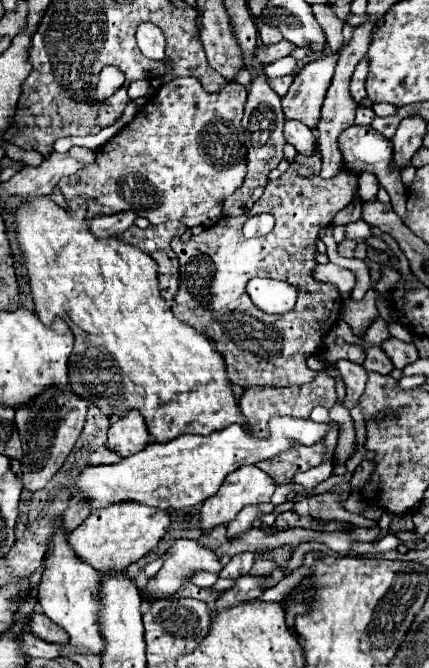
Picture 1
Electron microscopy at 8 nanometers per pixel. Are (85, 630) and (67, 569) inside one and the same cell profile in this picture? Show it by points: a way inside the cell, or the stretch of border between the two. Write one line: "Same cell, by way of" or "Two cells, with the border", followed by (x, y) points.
Same cell, by way of (78, 600)

